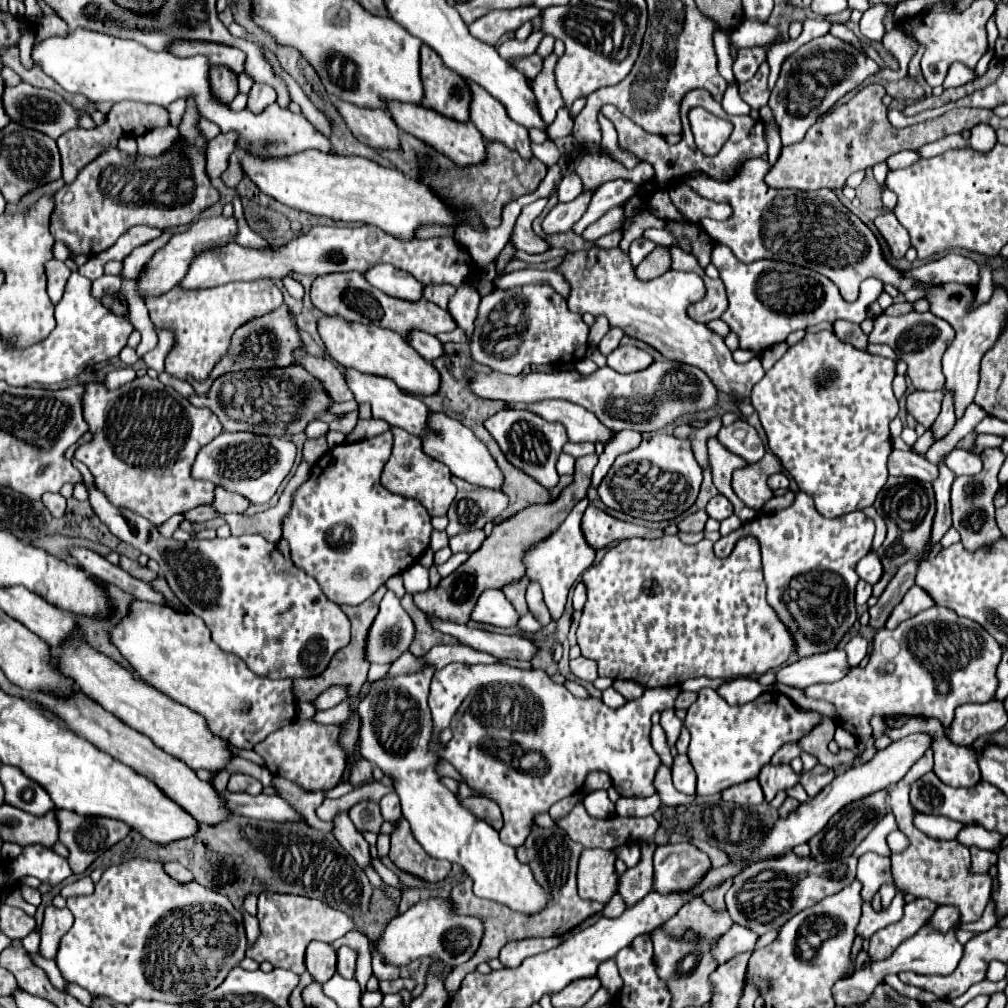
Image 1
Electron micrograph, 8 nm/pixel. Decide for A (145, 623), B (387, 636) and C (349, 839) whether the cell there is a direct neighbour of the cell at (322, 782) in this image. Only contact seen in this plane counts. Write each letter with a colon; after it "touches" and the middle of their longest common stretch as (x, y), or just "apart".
A: touches (274, 731)
B: apart
C: apart

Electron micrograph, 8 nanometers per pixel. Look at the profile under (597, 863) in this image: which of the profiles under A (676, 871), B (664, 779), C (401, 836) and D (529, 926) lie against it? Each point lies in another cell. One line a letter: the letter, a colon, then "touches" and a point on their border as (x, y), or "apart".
A: apart
B: apart
C: apart
D: touches (577, 885)

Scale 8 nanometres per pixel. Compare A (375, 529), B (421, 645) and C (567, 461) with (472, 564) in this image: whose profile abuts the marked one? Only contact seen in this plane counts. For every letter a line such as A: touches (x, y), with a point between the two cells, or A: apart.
A: apart
B: touches (419, 607)
C: touches (573, 466)

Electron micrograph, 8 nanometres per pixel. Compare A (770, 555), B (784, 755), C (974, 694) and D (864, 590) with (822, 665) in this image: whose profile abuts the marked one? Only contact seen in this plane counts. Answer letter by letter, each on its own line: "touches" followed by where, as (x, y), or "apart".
A: touches (818, 654)
B: apart
C: touches (827, 682)
D: apart

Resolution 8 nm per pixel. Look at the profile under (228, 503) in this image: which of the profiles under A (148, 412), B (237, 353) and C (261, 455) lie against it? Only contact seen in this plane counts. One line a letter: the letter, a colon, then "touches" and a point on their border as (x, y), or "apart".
A: touches (214, 494)
B: apart
C: touches (234, 491)

